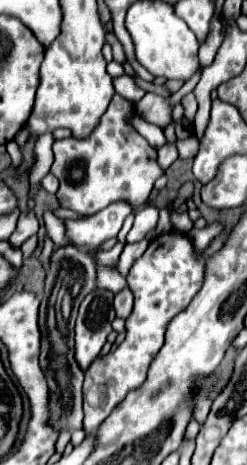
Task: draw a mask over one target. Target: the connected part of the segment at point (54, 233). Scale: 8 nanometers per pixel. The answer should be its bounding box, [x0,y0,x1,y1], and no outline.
[44,211,72,247]

